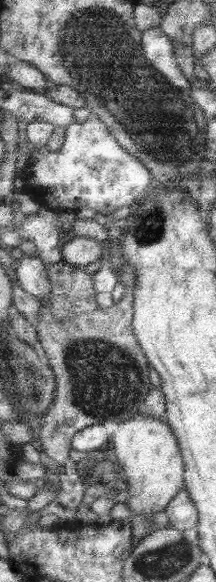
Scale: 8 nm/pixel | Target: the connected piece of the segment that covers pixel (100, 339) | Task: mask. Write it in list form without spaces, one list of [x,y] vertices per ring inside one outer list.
[[[66,262],[55,264],[50,268],[52,288],[49,299],[43,301],[41,315],[39,318],[39,338],[42,352],[48,358],[52,369],[55,370],[58,378],[58,393],[54,407],[48,411],[44,419],[44,425],[40,432],[40,440],[43,450],[50,458],[54,459],[60,466],[61,472],[57,480],[58,494],[56,501],[44,510],[38,510],[30,516],[29,524],[24,527],[21,533],[27,533],[45,514],[56,514],[59,517],[59,524],[76,521],[79,506],[83,503],[83,496],[87,490],[85,478],[78,472],[78,461],[72,458],[71,451],[73,440],[78,433],[86,428],[103,425],[104,422],[116,421],[119,424],[126,423],[142,412],[144,402],[150,397],[153,390],[151,380],[152,370],[148,357],[142,349],[142,345],[135,335],[135,292],[137,289],[137,272],[134,267],[123,267],[120,271],[120,282],[126,286],[126,296],[124,300],[114,304],[108,309],[100,308],[97,290],[95,289],[95,279],[93,274],[86,268],[81,268]]]

